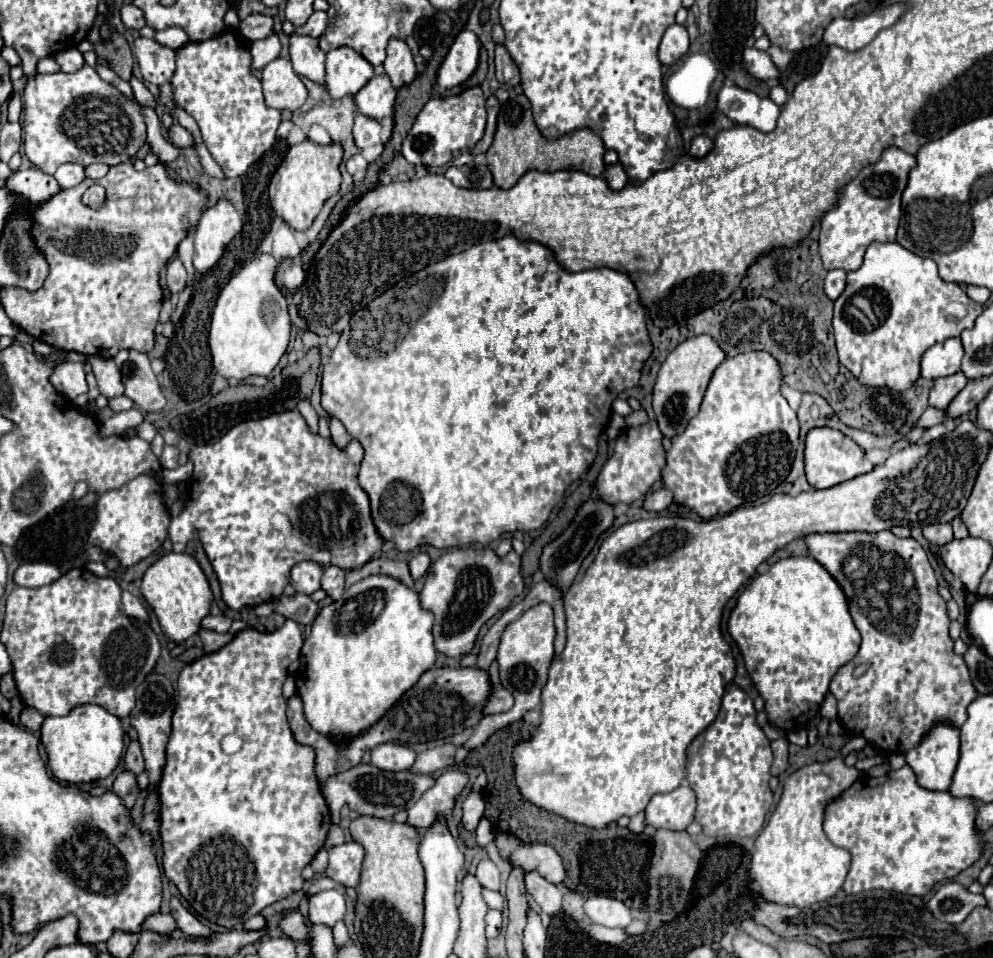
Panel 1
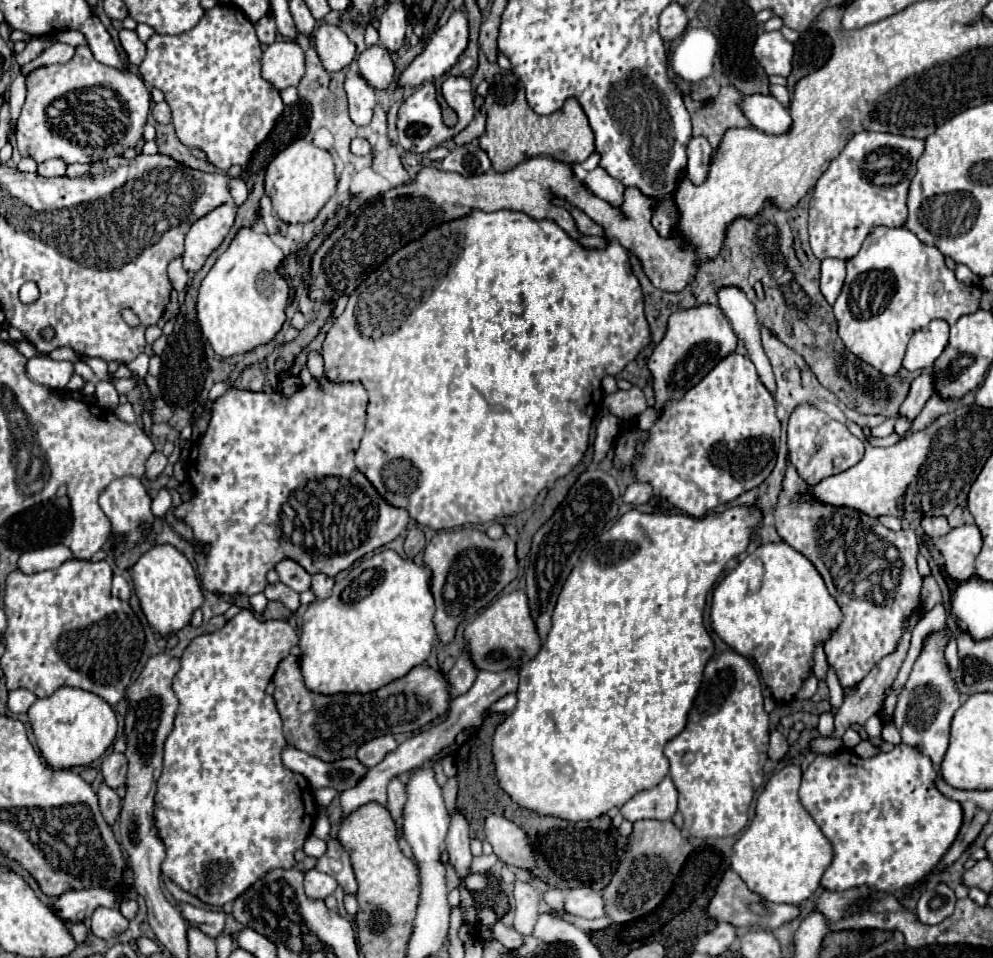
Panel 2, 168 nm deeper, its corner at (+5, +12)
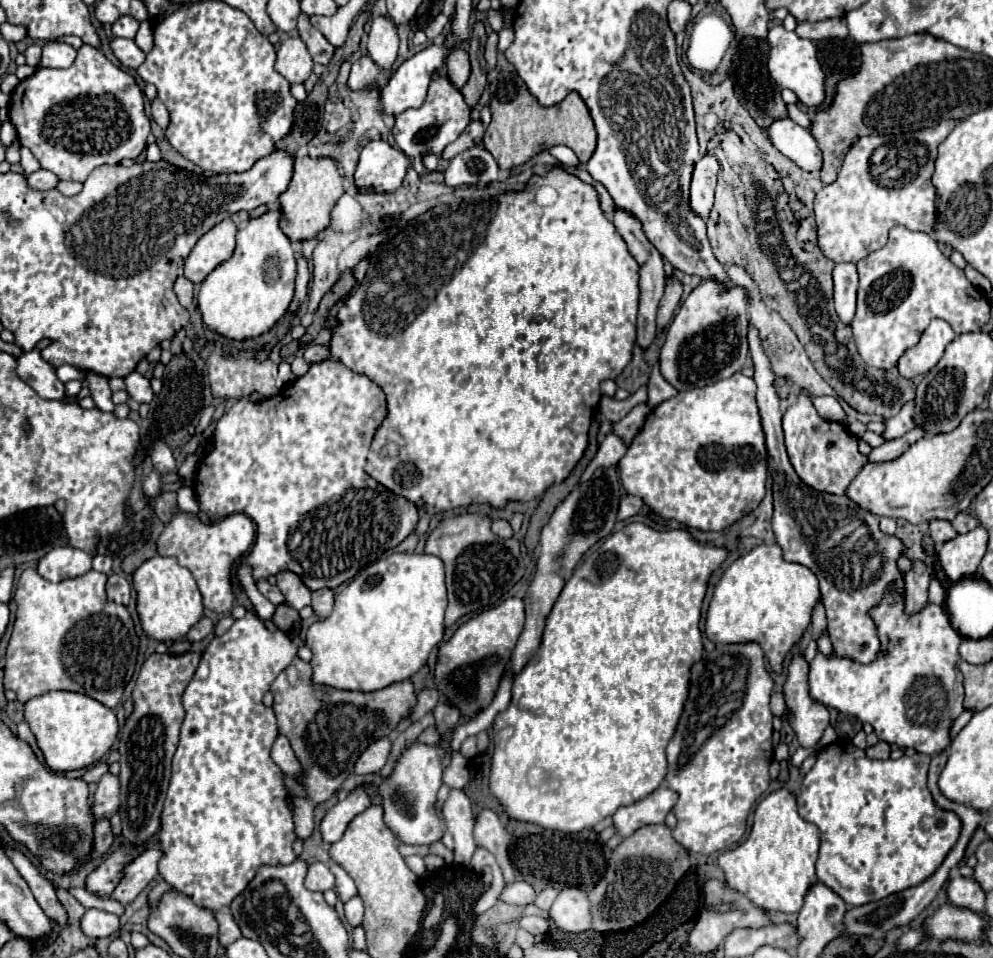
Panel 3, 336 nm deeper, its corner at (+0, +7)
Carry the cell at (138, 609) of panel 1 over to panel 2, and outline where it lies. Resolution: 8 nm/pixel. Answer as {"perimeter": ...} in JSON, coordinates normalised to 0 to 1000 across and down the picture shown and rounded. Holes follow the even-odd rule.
{"perimeter":[[[115,600],[113,604],[112,620],[122,626],[129,627],[132,622],[132,612],[124,601]]]}

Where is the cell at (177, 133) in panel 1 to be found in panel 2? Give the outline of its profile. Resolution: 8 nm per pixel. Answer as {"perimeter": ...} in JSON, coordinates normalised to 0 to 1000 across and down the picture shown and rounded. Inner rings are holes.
{"perimeter":[[[156,109],[152,117],[154,117],[154,121],[160,129],[170,129],[172,127],[172,115],[170,115],[168,109]]]}

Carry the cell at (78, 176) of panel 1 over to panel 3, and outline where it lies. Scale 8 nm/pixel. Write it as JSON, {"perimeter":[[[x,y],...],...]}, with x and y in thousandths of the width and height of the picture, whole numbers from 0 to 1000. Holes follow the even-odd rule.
{"perimeter":[[[40,176],[40,178],[32,181],[32,183],[28,183],[28,185],[26,185],[26,189],[28,189],[28,195],[32,195],[32,197],[48,199],[48,197],[54,197],[54,195],[56,195],[58,185],[56,185],[54,181],[50,181],[50,178]]]}

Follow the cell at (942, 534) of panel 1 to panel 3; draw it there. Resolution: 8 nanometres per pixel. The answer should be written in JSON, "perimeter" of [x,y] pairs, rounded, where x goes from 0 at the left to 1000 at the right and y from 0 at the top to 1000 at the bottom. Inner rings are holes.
{"perimeter":[[[939,544],[937,546],[937,561],[941,563],[941,567],[951,567],[951,565],[957,565],[959,561],[963,561],[965,556],[961,554],[959,546],[957,544]]]}

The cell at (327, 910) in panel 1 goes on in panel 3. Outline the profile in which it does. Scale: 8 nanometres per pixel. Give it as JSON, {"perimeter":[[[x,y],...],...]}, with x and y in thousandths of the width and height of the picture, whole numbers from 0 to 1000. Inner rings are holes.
{"perimeter":[[[312,901],[308,918],[306,918],[306,924],[312,930],[326,932],[326,930],[336,926],[336,913],[330,907],[330,903],[326,903],[326,901]]]}

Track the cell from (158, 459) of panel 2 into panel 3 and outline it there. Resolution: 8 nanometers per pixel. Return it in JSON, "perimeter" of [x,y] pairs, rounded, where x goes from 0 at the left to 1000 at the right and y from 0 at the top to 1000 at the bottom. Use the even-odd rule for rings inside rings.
{"perimeter":[[[155,490],[149,498],[147,498],[147,502],[143,504],[143,510],[145,510],[145,517],[151,521],[151,519],[157,519],[159,515],[161,515],[161,494]]]}

